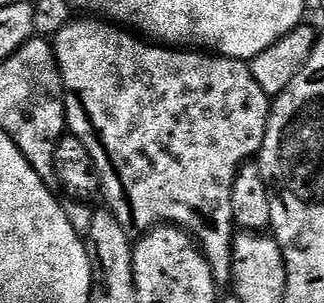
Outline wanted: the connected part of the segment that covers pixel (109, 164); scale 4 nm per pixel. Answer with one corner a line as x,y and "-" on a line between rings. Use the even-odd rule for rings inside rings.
91,16
84,17
84,19
84,22
79,22
79,20
72,21
70,26
61,28
61,32
57,32
53,35
53,49
55,51
55,59
59,65
59,75
63,81
63,103
67,109
67,130
71,136
79,140
81,144
88,149
89,156
92,157
92,164
95,166
95,170
99,176
101,198
104,198
104,200
107,201
104,202
106,209
110,210
113,216
117,216
121,228
125,228
127,233
132,236
142,236
146,234
148,230
154,230
155,227
164,224
176,227
186,232
193,239
195,245
199,247
199,251
203,253
203,259
205,259
209,264
209,268
215,277
216,283
230,283
231,265
233,264
233,252
231,249
235,243
235,236
237,233
235,217
233,216
233,184
237,180
240,170
248,165
248,163
258,155
259,151
263,149
265,132
267,131
267,125
269,124
269,116
271,115
272,99
268,97
266,92
262,90
261,86
257,84
257,80
254,79
254,74
251,71
250,65
248,65
248,63
242,58
224,58
214,52
196,52
190,48
168,48
162,44
152,44
150,41
144,40
142,37
136,36
134,33
128,32
126,29
112,24
110,21
96,20

